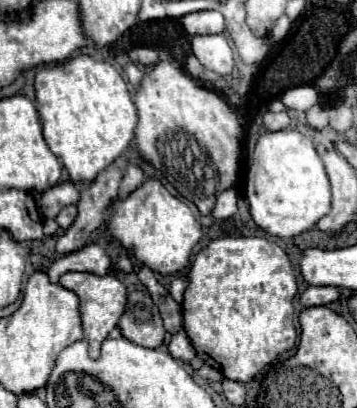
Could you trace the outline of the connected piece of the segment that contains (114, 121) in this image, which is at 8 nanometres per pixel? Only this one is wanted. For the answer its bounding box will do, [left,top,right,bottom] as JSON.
[35,55,137,181]

